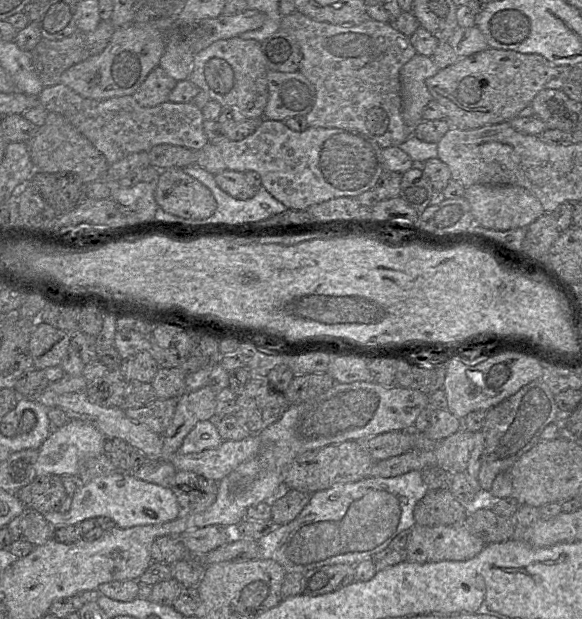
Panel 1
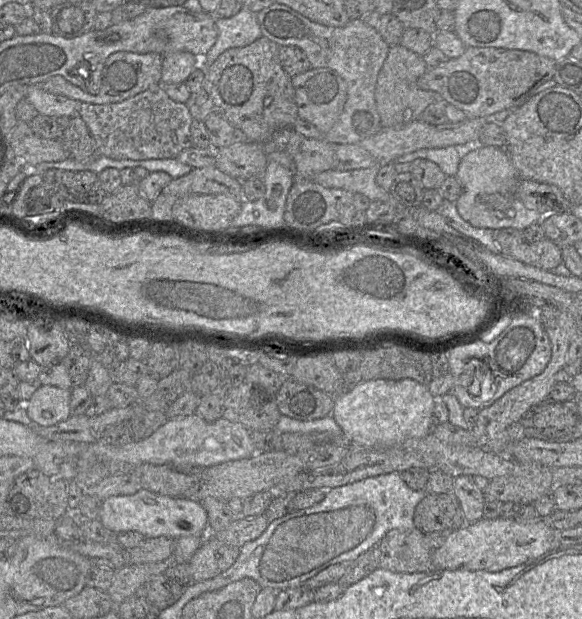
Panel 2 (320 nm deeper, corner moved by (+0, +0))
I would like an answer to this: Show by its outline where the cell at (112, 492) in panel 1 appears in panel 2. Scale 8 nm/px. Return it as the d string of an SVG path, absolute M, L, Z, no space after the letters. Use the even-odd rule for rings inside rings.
M145 488L131 495L110 496L103 500L99 520L115 534L135 531L146 538L164 536L173 540L187 536L208 536L208 516L200 501L162 495Z

